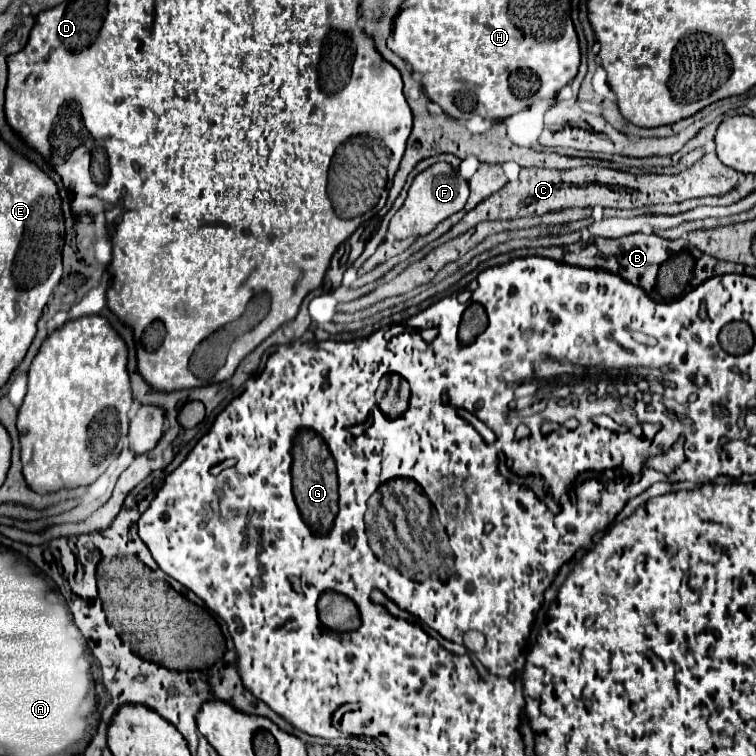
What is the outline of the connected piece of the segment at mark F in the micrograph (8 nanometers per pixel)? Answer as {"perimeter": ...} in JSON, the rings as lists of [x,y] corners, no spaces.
{"perimeter":[[[438,162],[438,164],[430,166],[428,170],[420,172],[414,178],[414,182],[412,182],[412,186],[408,190],[406,202],[402,204],[402,208],[390,220],[388,232],[396,240],[404,240],[404,238],[410,238],[410,236],[414,236],[414,238],[424,236],[424,234],[432,232],[442,220],[446,220],[448,216],[462,210],[466,200],[468,200],[468,194],[470,194],[468,182],[462,180],[450,164]]]}

